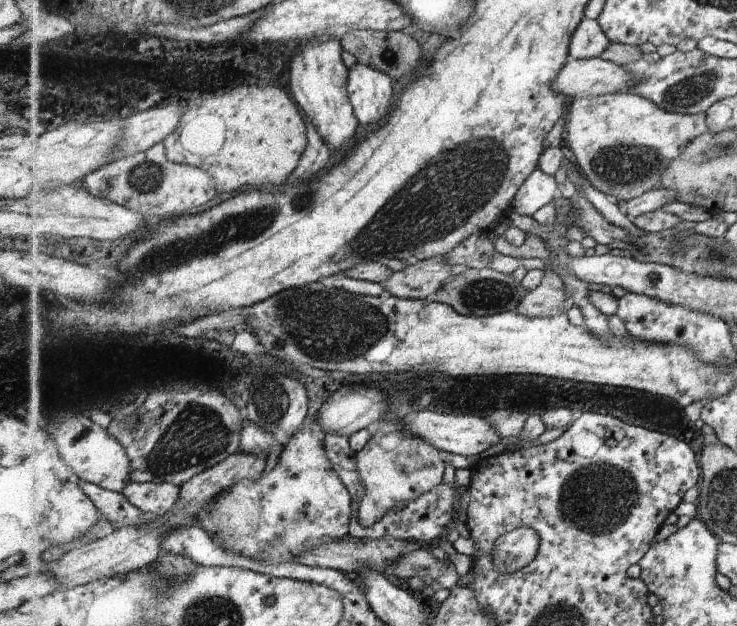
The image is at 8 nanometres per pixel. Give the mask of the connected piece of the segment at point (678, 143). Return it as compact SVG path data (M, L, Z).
M632 92L575 98L569 102L566 110L563 146L591 185L621 204L658 189L662 184L662 174L669 168L670 162L677 160L685 151L685 146L697 136L709 131L706 113L689 115L666 112L651 100Z

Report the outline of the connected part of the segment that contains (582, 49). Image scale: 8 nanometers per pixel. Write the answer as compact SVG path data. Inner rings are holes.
M584 18L570 41L570 58L589 59L600 55L612 44L598 20Z

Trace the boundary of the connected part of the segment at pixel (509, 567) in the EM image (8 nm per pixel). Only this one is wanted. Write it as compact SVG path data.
M518 526L502 533L494 545L494 566L498 573L512 574L529 567L537 559L540 535L532 527Z

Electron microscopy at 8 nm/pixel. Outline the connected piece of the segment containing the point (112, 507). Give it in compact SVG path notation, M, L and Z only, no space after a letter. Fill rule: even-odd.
M85 481L84 484L82 483L82 488L92 498L99 511L107 514L113 523L119 522L119 528L136 525L138 521L141 522L138 518L141 510L137 509L126 498L125 494L102 488L88 481Z

